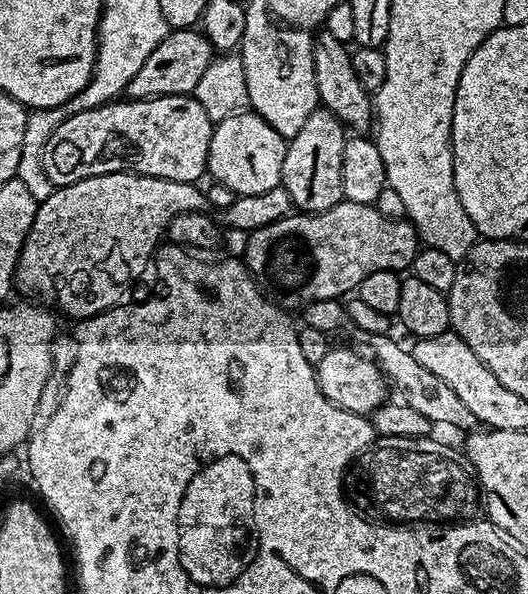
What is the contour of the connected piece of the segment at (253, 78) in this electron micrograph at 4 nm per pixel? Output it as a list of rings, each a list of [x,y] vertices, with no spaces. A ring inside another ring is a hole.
[[[245,19],[239,53],[243,60],[244,75],[247,76],[250,107],[283,138],[293,138],[303,128],[307,116],[319,106],[314,56],[305,58],[305,54],[313,54],[313,50],[301,50],[301,42],[293,42],[293,46],[289,46],[285,38],[281,38],[281,46],[277,46],[277,42],[269,42],[269,34],[253,34]],[[285,62],[289,62],[290,66],[285,66]]]

